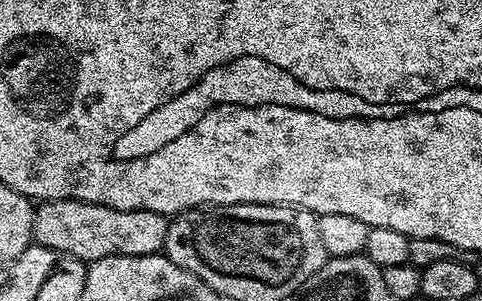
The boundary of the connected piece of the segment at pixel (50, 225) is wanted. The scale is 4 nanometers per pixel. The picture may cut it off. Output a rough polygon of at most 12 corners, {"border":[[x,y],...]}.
{"border":[[42,201],[33,241],[86,263],[164,250],[166,214]]}

